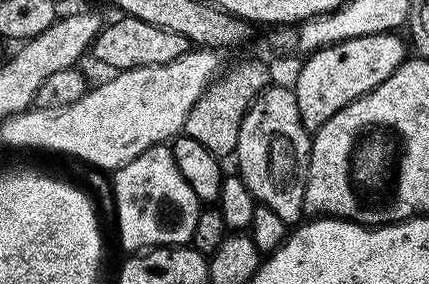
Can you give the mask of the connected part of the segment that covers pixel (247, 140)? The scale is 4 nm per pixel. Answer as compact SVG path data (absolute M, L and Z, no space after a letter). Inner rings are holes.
M290 86L264 88L241 121L233 154L235 159L239 158L237 174L249 185L249 193L253 193L256 204L273 209L288 225L298 224L305 215L303 202L312 138L312 132L307 131L301 121L297 97Z

